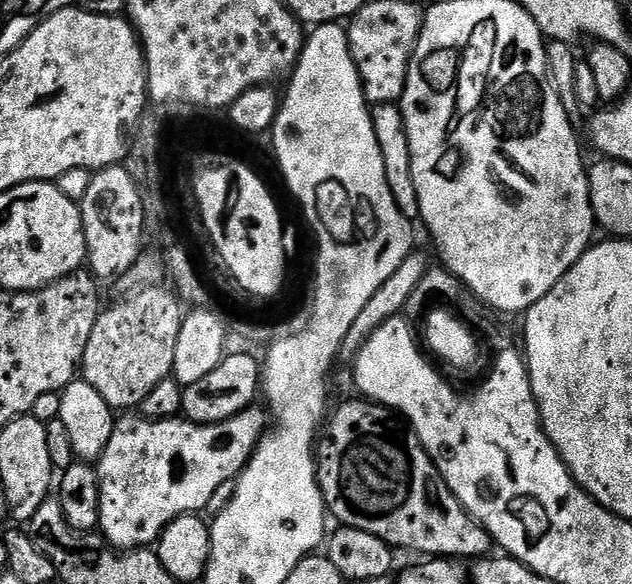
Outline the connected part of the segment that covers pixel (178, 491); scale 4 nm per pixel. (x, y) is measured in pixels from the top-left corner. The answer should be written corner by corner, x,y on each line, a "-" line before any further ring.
247,407
221,423
189,423
183,417
117,418
114,433
98,460
99,534
116,549
148,549
179,515
203,512
210,497
218,493
218,485
232,483
248,466
260,436
265,434
266,415
258,408

